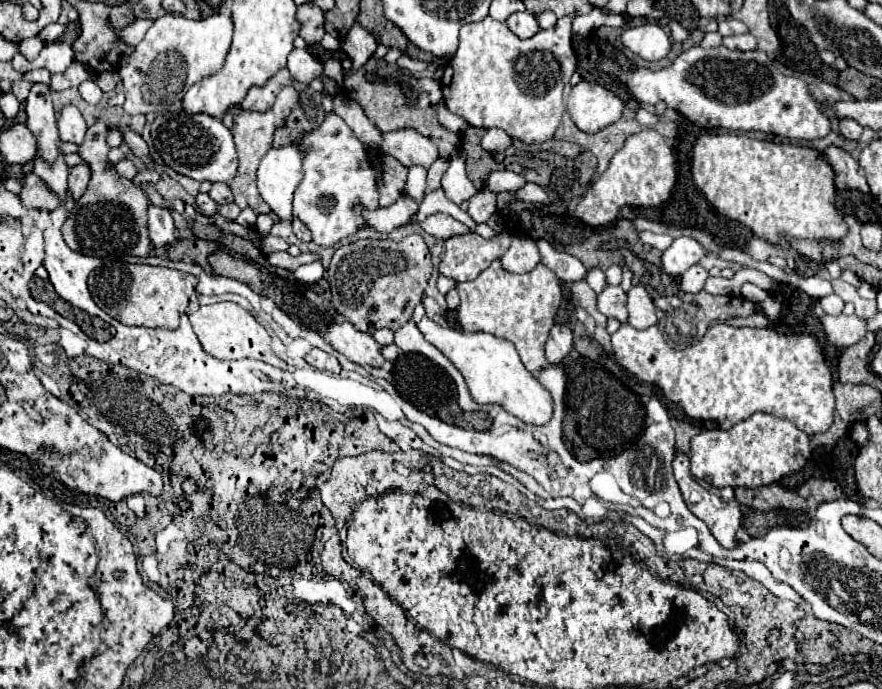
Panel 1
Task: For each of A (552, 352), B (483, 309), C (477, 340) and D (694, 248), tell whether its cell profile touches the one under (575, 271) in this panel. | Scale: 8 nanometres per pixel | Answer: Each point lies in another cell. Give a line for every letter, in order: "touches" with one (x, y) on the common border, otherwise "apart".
A: apart
B: touches (552, 271)
C: apart
D: apart

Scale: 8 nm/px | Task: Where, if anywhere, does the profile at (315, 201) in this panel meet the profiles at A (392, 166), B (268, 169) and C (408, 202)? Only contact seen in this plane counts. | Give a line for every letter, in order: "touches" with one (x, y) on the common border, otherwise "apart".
A: touches (379, 179)
B: touches (300, 181)
C: touches (368, 209)

